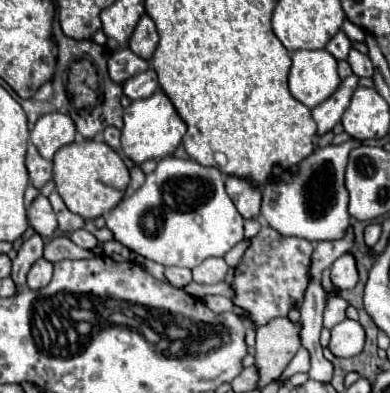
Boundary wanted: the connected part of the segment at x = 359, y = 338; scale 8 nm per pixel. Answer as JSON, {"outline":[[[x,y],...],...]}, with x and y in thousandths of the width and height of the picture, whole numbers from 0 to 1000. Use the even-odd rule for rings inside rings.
{"outline":[[[882,814],[851,835],[846,896],[867,911],[897,911],[933,885],[933,835],[908,814]]]}

